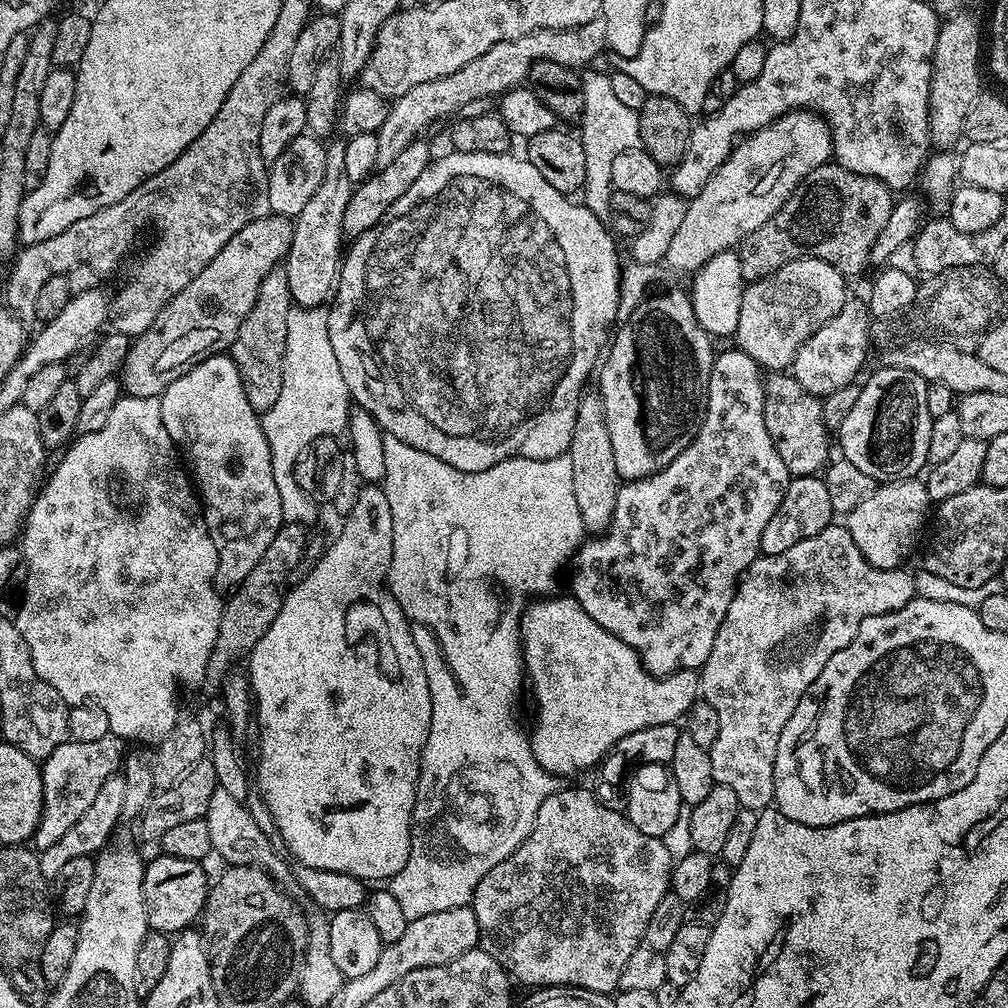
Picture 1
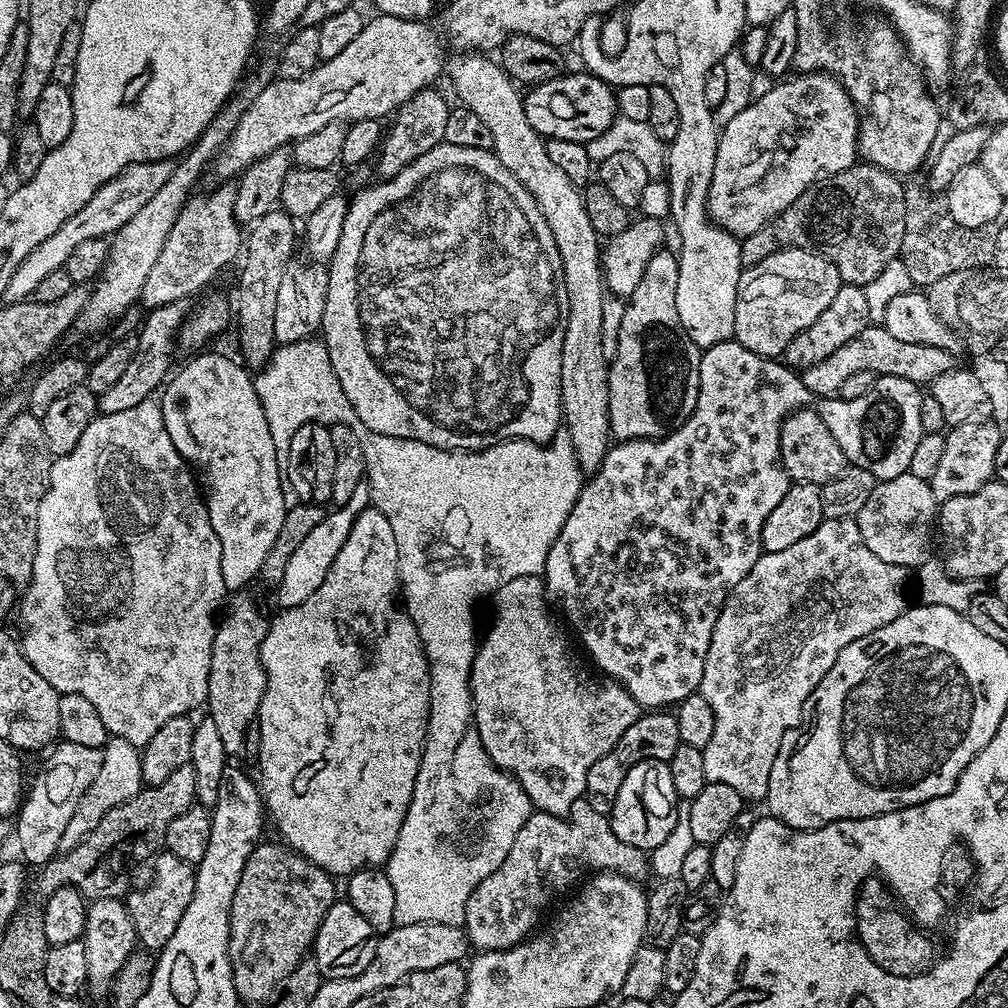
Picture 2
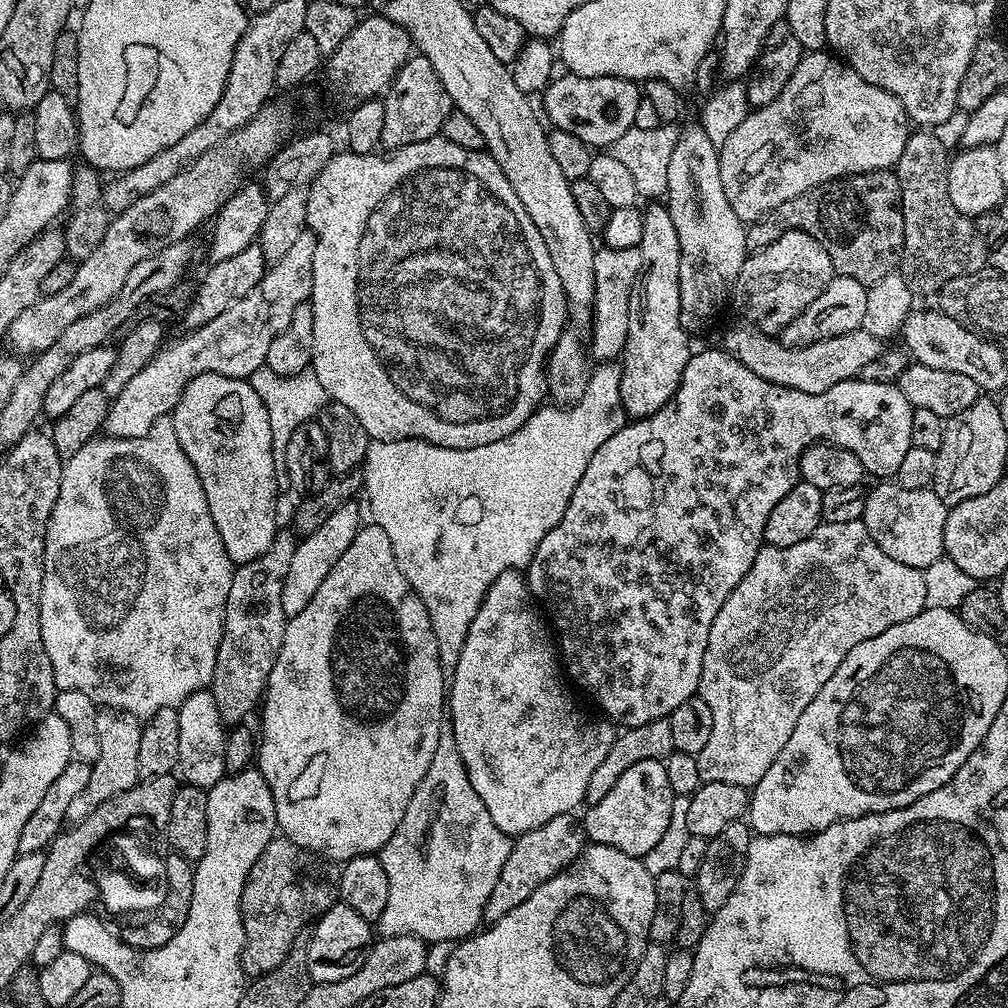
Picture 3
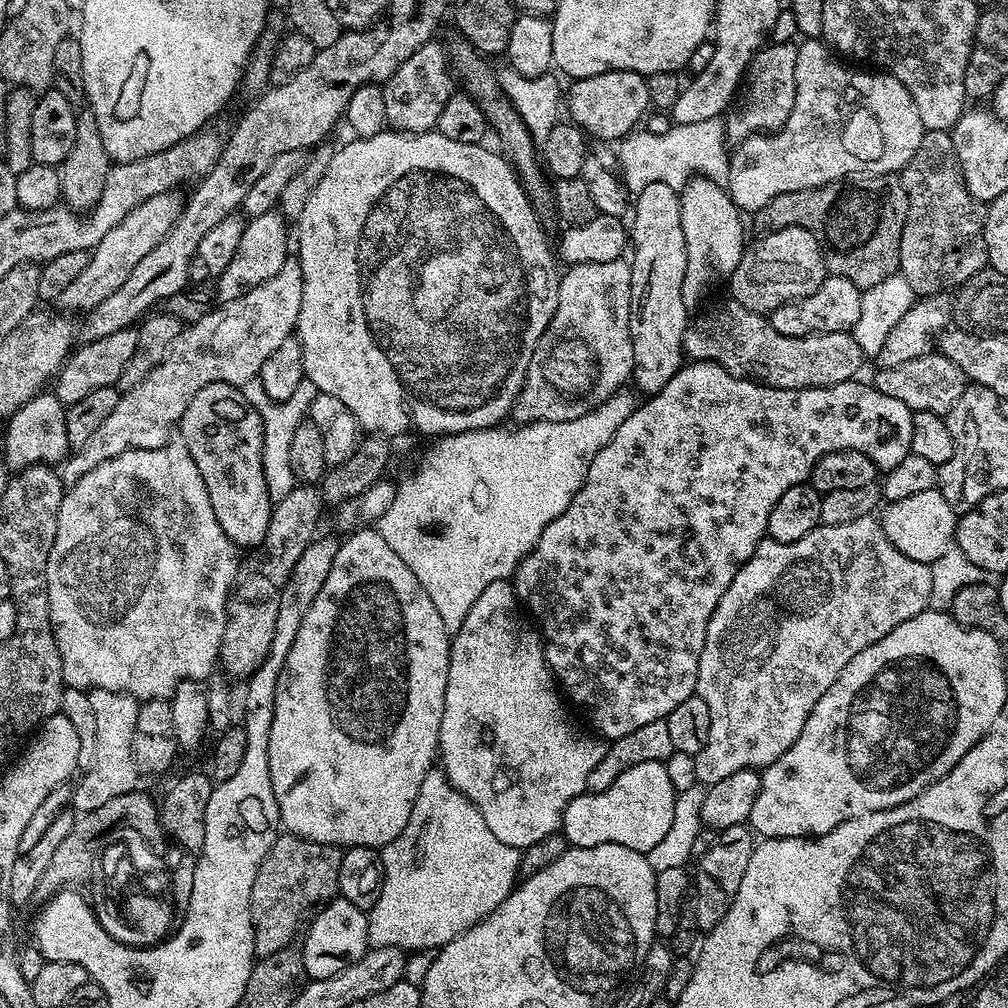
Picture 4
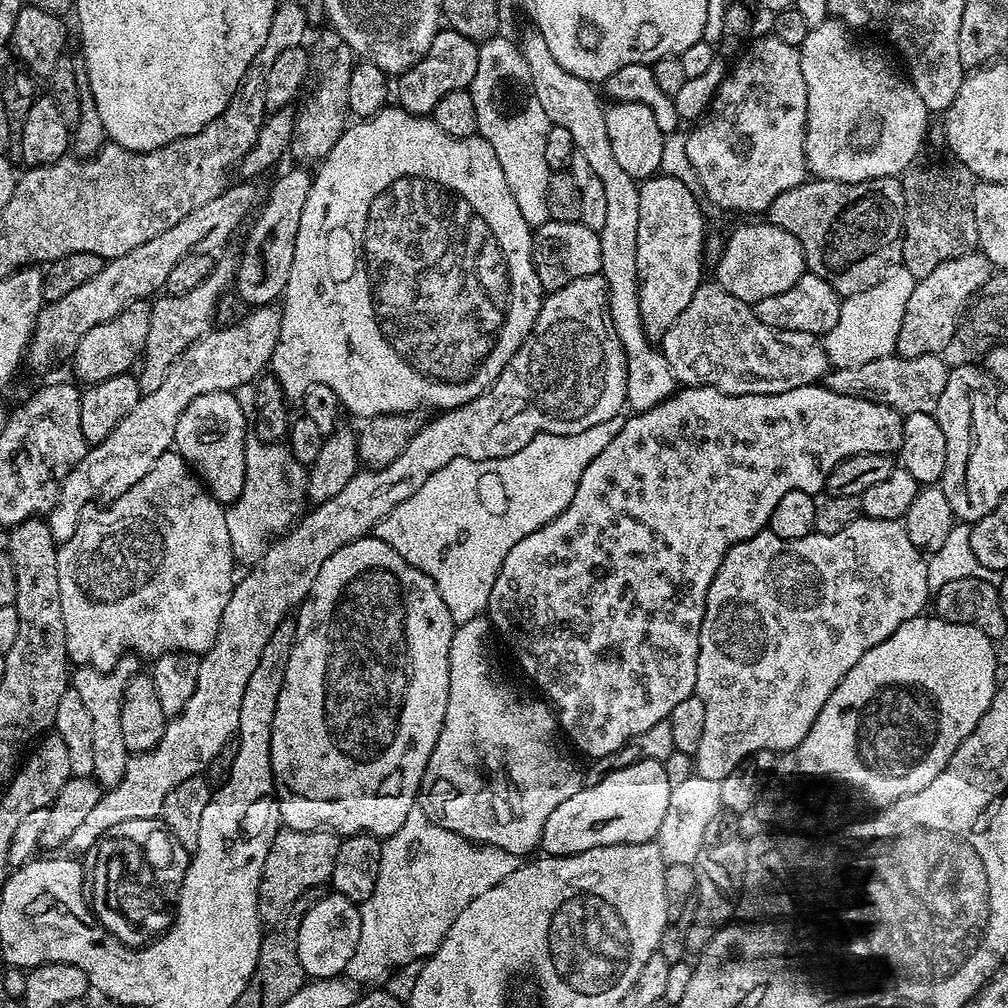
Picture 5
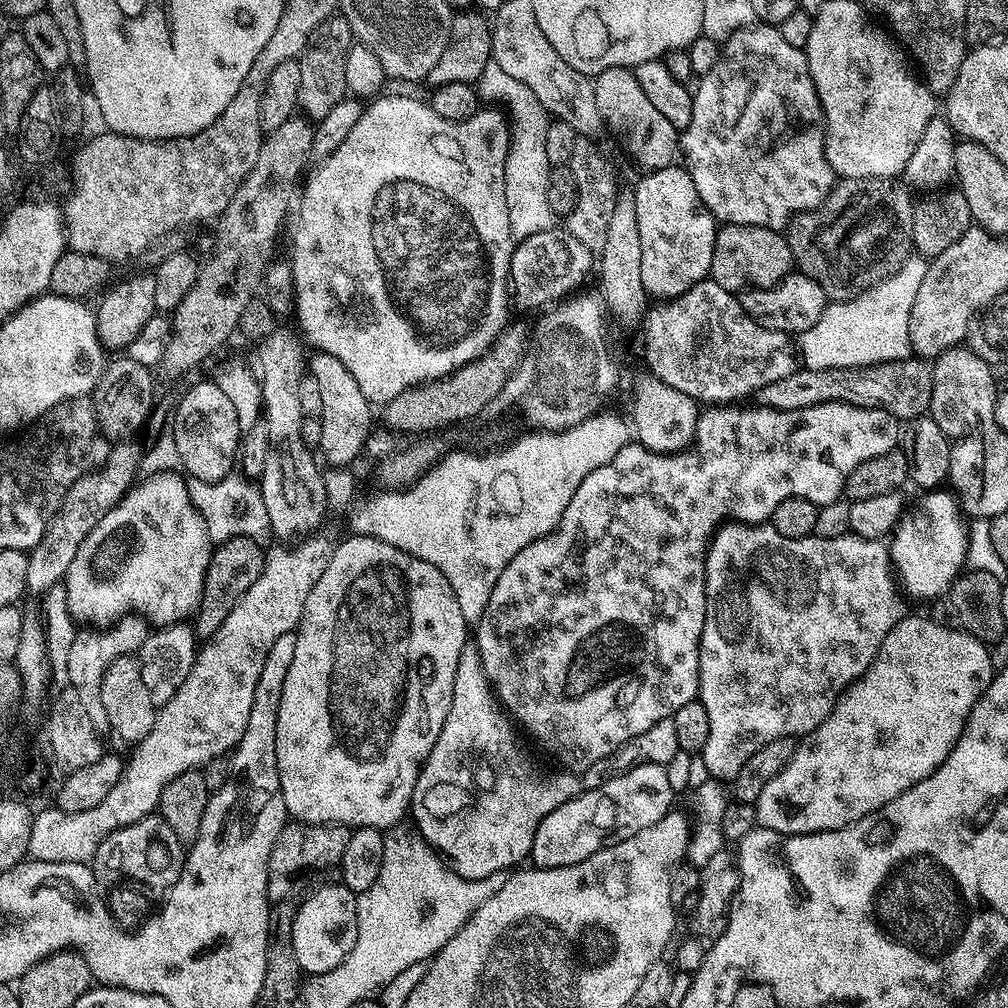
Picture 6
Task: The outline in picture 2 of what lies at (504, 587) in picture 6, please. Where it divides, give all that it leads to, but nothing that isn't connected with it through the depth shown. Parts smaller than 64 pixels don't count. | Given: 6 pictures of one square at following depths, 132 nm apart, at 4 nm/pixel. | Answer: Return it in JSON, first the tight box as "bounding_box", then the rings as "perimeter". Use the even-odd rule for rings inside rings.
{"bounding_box":[542,338,924,709],"perimeter":[[[735,338],[718,342],[718,346],[703,349],[700,358],[698,402],[688,421],[675,428],[669,436],[661,436],[658,440],[625,440],[613,443],[604,455],[599,472],[591,473],[589,480],[592,481],[589,484],[587,481],[581,487],[574,502],[574,510],[570,510],[570,518],[566,518],[566,526],[562,526],[558,538],[554,538],[554,546],[550,546],[542,579],[547,595],[554,604],[556,599],[557,606],[572,623],[577,638],[584,643],[589,658],[601,668],[597,669],[607,679],[618,681],[640,703],[641,709],[667,709],[699,689],[706,650],[710,650],[714,622],[718,622],[718,614],[734,586],[738,586],[738,582],[742,582],[742,578],[746,578],[746,574],[754,570],[754,562],[758,562],[762,554],[762,526],[766,517],[773,512],[774,506],[782,502],[790,483],[780,457],[780,425],[789,414],[797,408],[811,405],[813,400],[812,391],[804,384],[803,379],[779,359],[754,354]],[[882,376],[870,390],[866,390],[866,394],[862,394],[862,398],[824,398],[819,401],[818,411],[826,426],[830,426],[830,434],[838,438],[838,446],[842,446],[842,454],[849,465],[870,470],[879,482],[898,478],[908,471],[910,458],[924,435],[921,395],[918,385],[906,378]]]}

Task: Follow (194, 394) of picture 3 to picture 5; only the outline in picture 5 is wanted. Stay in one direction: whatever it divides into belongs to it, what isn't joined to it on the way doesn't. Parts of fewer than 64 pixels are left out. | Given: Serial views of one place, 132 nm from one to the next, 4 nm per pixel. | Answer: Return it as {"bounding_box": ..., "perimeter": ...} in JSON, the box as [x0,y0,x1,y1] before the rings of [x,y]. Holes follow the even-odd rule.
{"bounding_box":[175,392,250,505],"perimeter":[[[232,392],[202,394],[194,398],[194,402],[182,410],[182,418],[178,418],[175,451],[188,461],[208,493],[222,505],[231,505],[242,494],[246,479],[246,452],[250,443],[248,432],[250,436],[250,420],[243,416]]]}

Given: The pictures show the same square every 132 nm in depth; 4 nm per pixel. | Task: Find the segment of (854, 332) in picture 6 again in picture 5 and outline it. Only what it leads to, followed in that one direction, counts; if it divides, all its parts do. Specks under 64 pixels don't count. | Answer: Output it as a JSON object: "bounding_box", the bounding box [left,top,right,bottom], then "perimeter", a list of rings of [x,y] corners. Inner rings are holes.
{"bounding_box":[822,266,916,368],"perimeter":[[[901,266],[892,269],[885,280],[878,282],[878,286],[843,297],[838,326],[822,337],[832,368],[862,366],[862,362],[874,362],[874,358],[895,353],[898,330],[902,330],[902,314],[906,314],[906,302],[910,294],[914,294],[916,281],[910,270]]]}

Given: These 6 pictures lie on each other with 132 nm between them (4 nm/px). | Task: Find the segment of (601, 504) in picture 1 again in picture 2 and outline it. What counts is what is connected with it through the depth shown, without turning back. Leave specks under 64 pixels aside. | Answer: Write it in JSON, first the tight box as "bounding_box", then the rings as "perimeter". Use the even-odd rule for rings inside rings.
{"bounding_box":[446,54,610,474],"perimeter":[[[456,54],[456,57],[449,59],[446,64],[446,76],[452,79],[452,88],[456,91],[456,96],[461,105],[470,109],[474,114],[478,114],[478,118],[482,118],[482,122],[486,122],[486,127],[490,129],[492,135],[491,151],[496,153],[496,156],[502,162],[502,166],[506,166],[506,170],[510,170],[514,174],[514,178],[518,178],[518,182],[522,182],[522,186],[526,186],[526,190],[530,190],[530,194],[534,198],[534,202],[538,202],[538,206],[542,210],[542,214],[546,218],[546,224],[550,226],[550,230],[554,234],[554,242],[558,246],[558,254],[560,255],[560,270],[562,273],[562,288],[566,293],[566,319],[563,321],[564,326],[564,341],[562,342],[562,378],[560,379],[560,402],[562,405],[562,424],[566,429],[566,435],[570,438],[570,442],[574,446],[574,454],[580,463],[580,471],[584,474],[599,472],[600,464],[604,461],[604,455],[610,447],[610,429],[608,427],[608,403],[610,402],[610,390],[608,389],[608,366],[610,357],[602,350],[602,306],[606,299],[606,283],[604,278],[604,270],[602,267],[602,240],[597,236],[594,226],[590,226],[590,214],[586,214],[586,206],[584,205],[584,193],[574,183],[570,182],[570,178],[566,178],[566,174],[562,170],[558,170],[558,166],[554,166],[554,162],[550,162],[550,154],[546,154],[546,146],[544,145],[545,137],[538,135],[534,130],[534,126],[530,126],[530,122],[526,122],[526,110],[524,109],[524,101],[522,92],[509,76],[506,75],[504,69],[500,67],[495,59],[489,58],[484,54]]]}

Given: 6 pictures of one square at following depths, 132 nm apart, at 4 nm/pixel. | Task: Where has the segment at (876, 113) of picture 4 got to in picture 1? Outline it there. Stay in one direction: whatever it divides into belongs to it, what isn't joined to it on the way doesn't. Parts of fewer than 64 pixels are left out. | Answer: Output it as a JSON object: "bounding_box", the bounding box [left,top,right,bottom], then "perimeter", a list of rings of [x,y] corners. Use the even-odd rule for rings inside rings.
{"bounding_box":[666,110,832,274],"perimeter":[[[811,110],[788,112],[785,116],[773,120],[770,126],[745,136],[733,148],[728,160],[722,162],[722,166],[718,166],[718,170],[709,178],[706,186],[702,186],[699,194],[688,200],[686,218],[682,218],[682,226],[678,226],[678,231],[670,242],[666,264],[680,272],[694,274],[706,262],[710,262],[714,254],[733,251],[744,243],[747,236],[754,234],[754,230],[758,230],[762,222],[770,222],[770,218],[778,214],[786,198],[794,194],[794,190],[800,185],[802,178],[810,174],[810,170],[827,164],[832,159],[832,129],[820,113]]]}

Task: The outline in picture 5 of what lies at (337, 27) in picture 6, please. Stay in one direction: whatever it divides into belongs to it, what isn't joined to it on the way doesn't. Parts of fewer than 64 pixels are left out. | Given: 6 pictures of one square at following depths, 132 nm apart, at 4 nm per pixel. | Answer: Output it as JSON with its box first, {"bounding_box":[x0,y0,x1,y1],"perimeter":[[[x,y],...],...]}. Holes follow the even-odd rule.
{"bounding_box":[290,26,354,166],"perimeter":[[[328,26],[325,29],[325,32],[318,33],[316,41],[310,44],[310,88],[312,84],[312,93],[309,94],[304,109],[300,113],[298,111],[295,113],[292,128],[290,156],[296,159],[293,161],[304,166],[316,166],[321,160],[325,160],[330,154],[330,150],[334,150],[334,142],[338,142],[338,138],[342,138],[345,128],[350,124],[348,103],[350,102],[350,74],[354,57],[350,46],[346,46],[346,42],[336,33],[335,28]]]}

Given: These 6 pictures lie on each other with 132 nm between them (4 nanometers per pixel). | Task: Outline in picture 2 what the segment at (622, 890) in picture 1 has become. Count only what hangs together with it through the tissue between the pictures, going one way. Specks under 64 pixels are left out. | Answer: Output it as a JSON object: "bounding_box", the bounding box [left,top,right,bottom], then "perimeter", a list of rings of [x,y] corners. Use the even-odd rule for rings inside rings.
{"bounding_box":[462,802,650,953],"perimeter":[[[586,802],[573,804],[572,809],[563,815],[533,811],[532,817],[522,826],[522,830],[518,830],[518,838],[514,838],[514,846],[510,846],[510,854],[506,854],[502,866],[498,866],[498,870],[494,870],[490,878],[482,878],[474,894],[470,894],[466,918],[462,925],[469,945],[477,953],[482,953],[506,950],[520,944],[533,935],[534,929],[541,923],[540,911],[543,910],[544,904],[550,903],[555,896],[562,895],[571,884],[579,885],[593,870],[617,872],[620,876],[644,882],[644,879],[649,879],[650,876],[650,856],[645,849],[630,846],[630,842],[622,842],[622,838],[614,834],[611,819],[605,813],[594,810]]]}

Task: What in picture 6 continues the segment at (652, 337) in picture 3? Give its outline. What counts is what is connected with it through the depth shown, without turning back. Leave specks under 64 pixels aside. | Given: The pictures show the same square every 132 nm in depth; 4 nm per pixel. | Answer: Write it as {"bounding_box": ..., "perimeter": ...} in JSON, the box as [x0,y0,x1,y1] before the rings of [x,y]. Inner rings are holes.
{"bounding_box":[634,166,718,302],"perimeter":[[[671,166],[641,175],[634,185],[634,210],[638,214],[638,234],[642,237],[642,286],[656,302],[667,302],[705,279],[711,273],[714,258],[714,242],[718,221],[694,190],[694,178],[690,178],[687,167]]]}

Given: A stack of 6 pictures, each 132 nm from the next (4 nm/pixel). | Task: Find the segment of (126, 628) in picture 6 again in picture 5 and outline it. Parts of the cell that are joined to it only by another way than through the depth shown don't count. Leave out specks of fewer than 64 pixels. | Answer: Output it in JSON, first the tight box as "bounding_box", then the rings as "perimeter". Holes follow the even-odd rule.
{"bounding_box":[70,658,137,790],"perimeter":[[[122,658],[110,672],[99,672],[97,668],[77,667],[70,676],[70,686],[78,690],[86,711],[90,713],[92,723],[92,744],[94,746],[94,770],[92,776],[101,789],[107,790],[122,782],[122,774],[126,774],[126,762],[130,753],[126,750],[126,742],[122,738],[122,698],[128,685],[128,679],[137,675],[137,661]]]}

